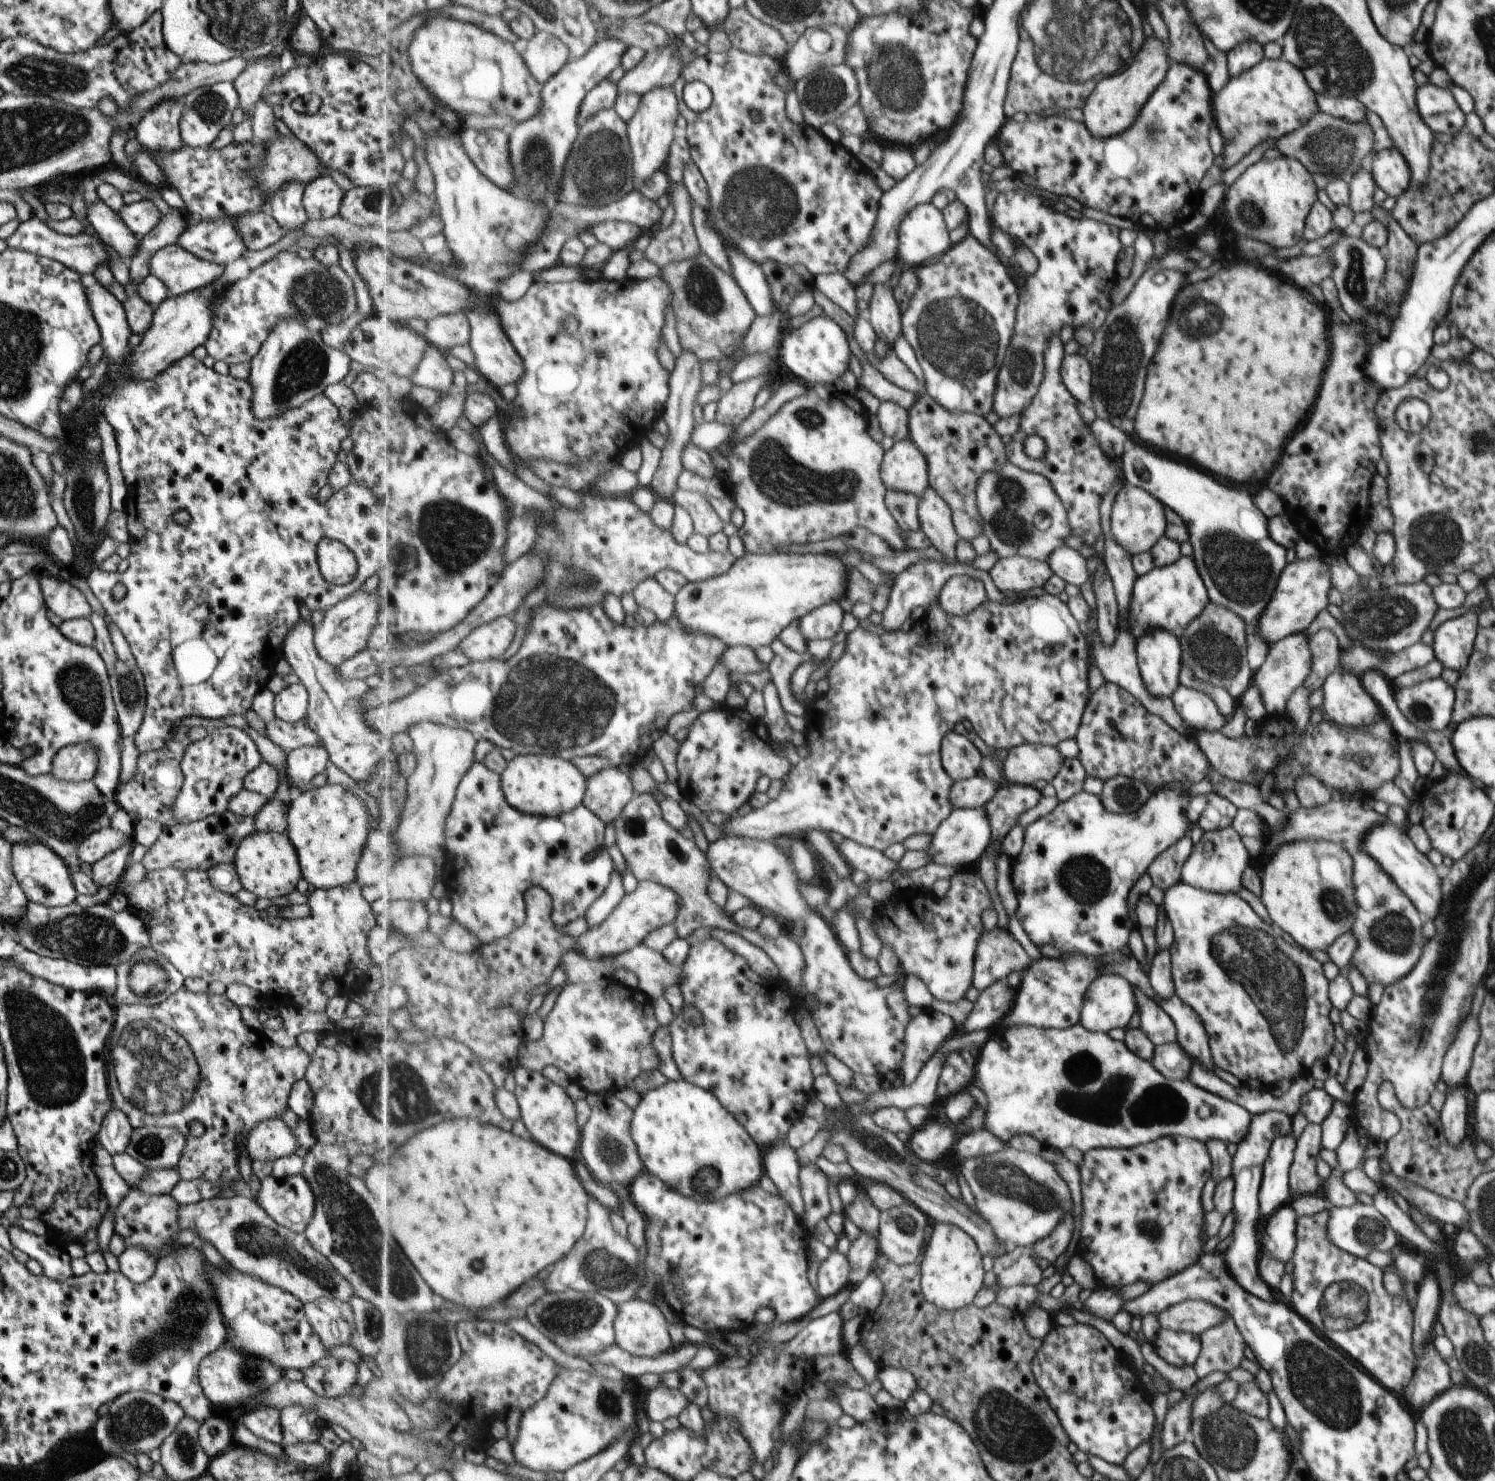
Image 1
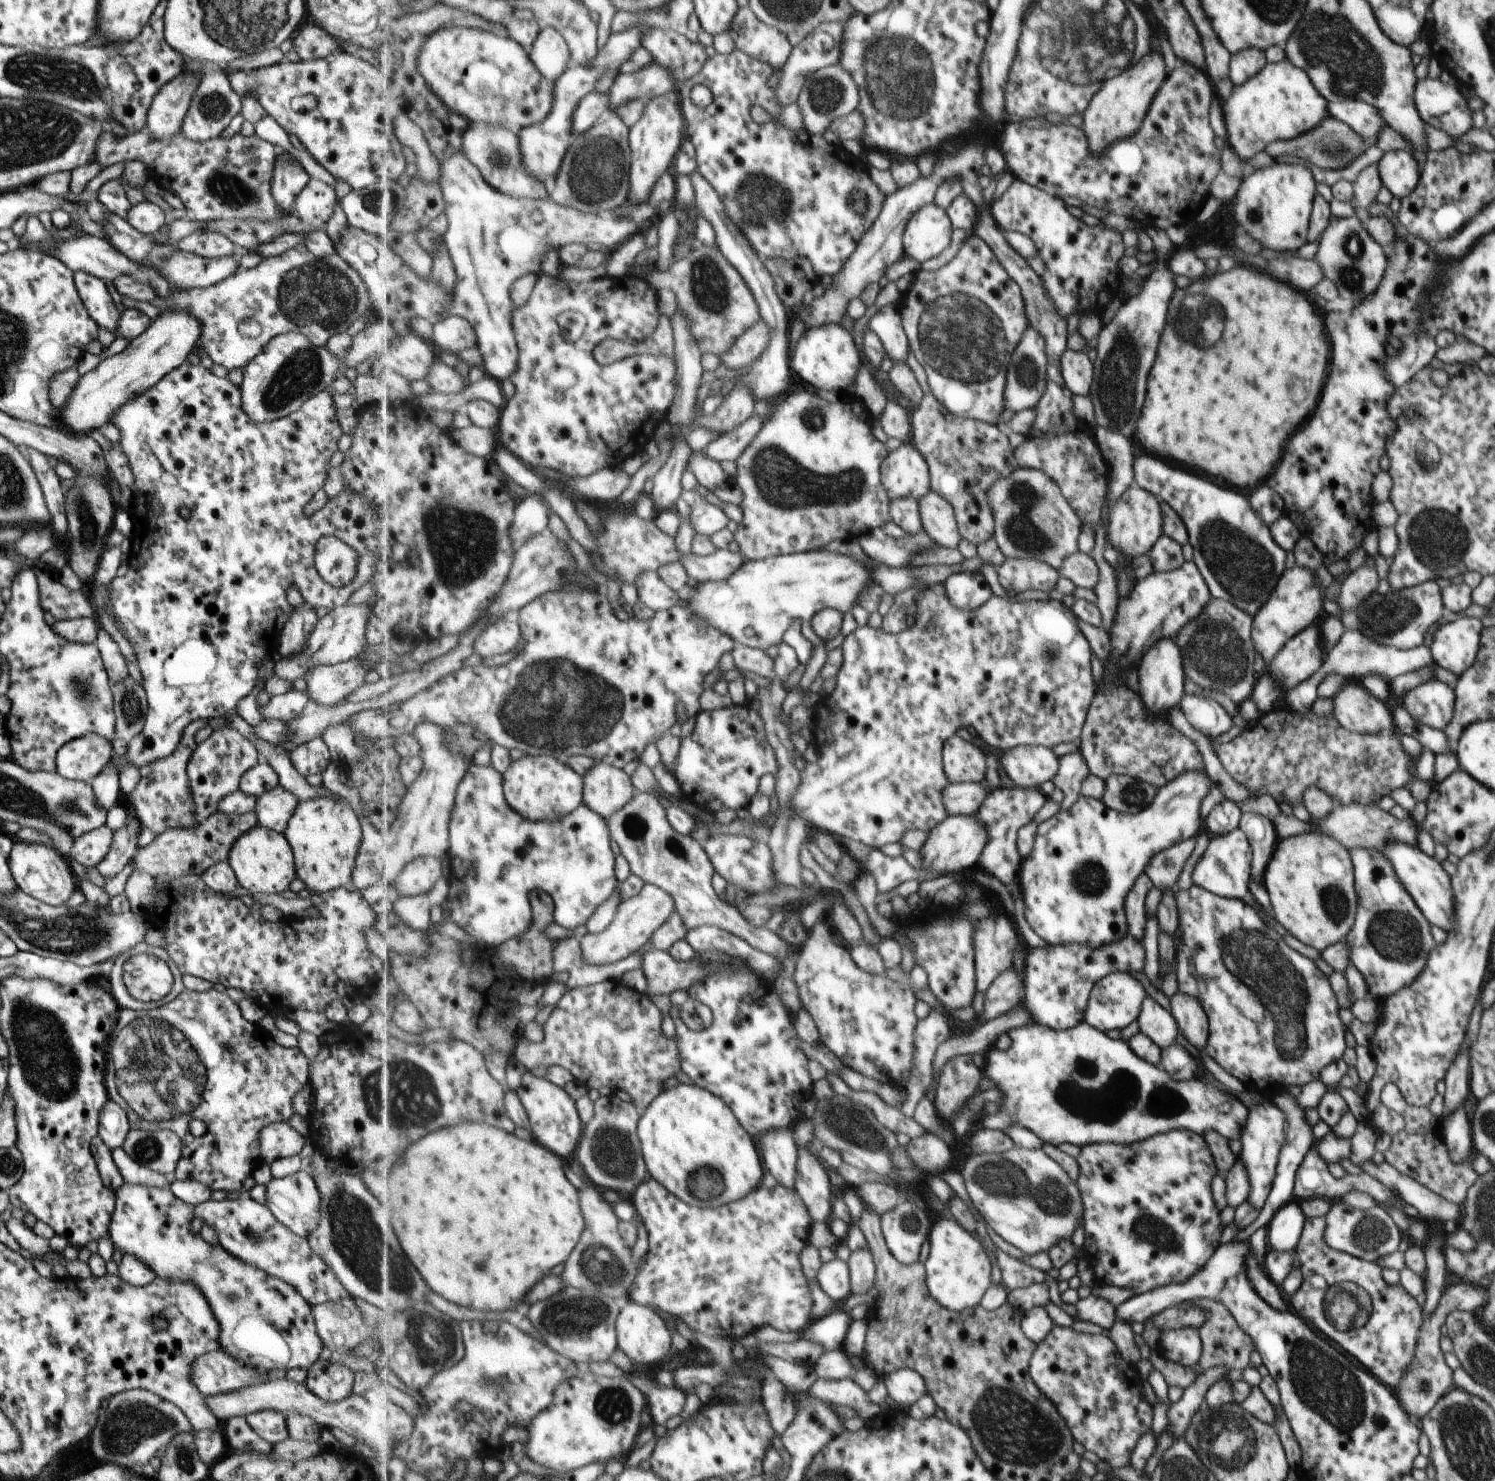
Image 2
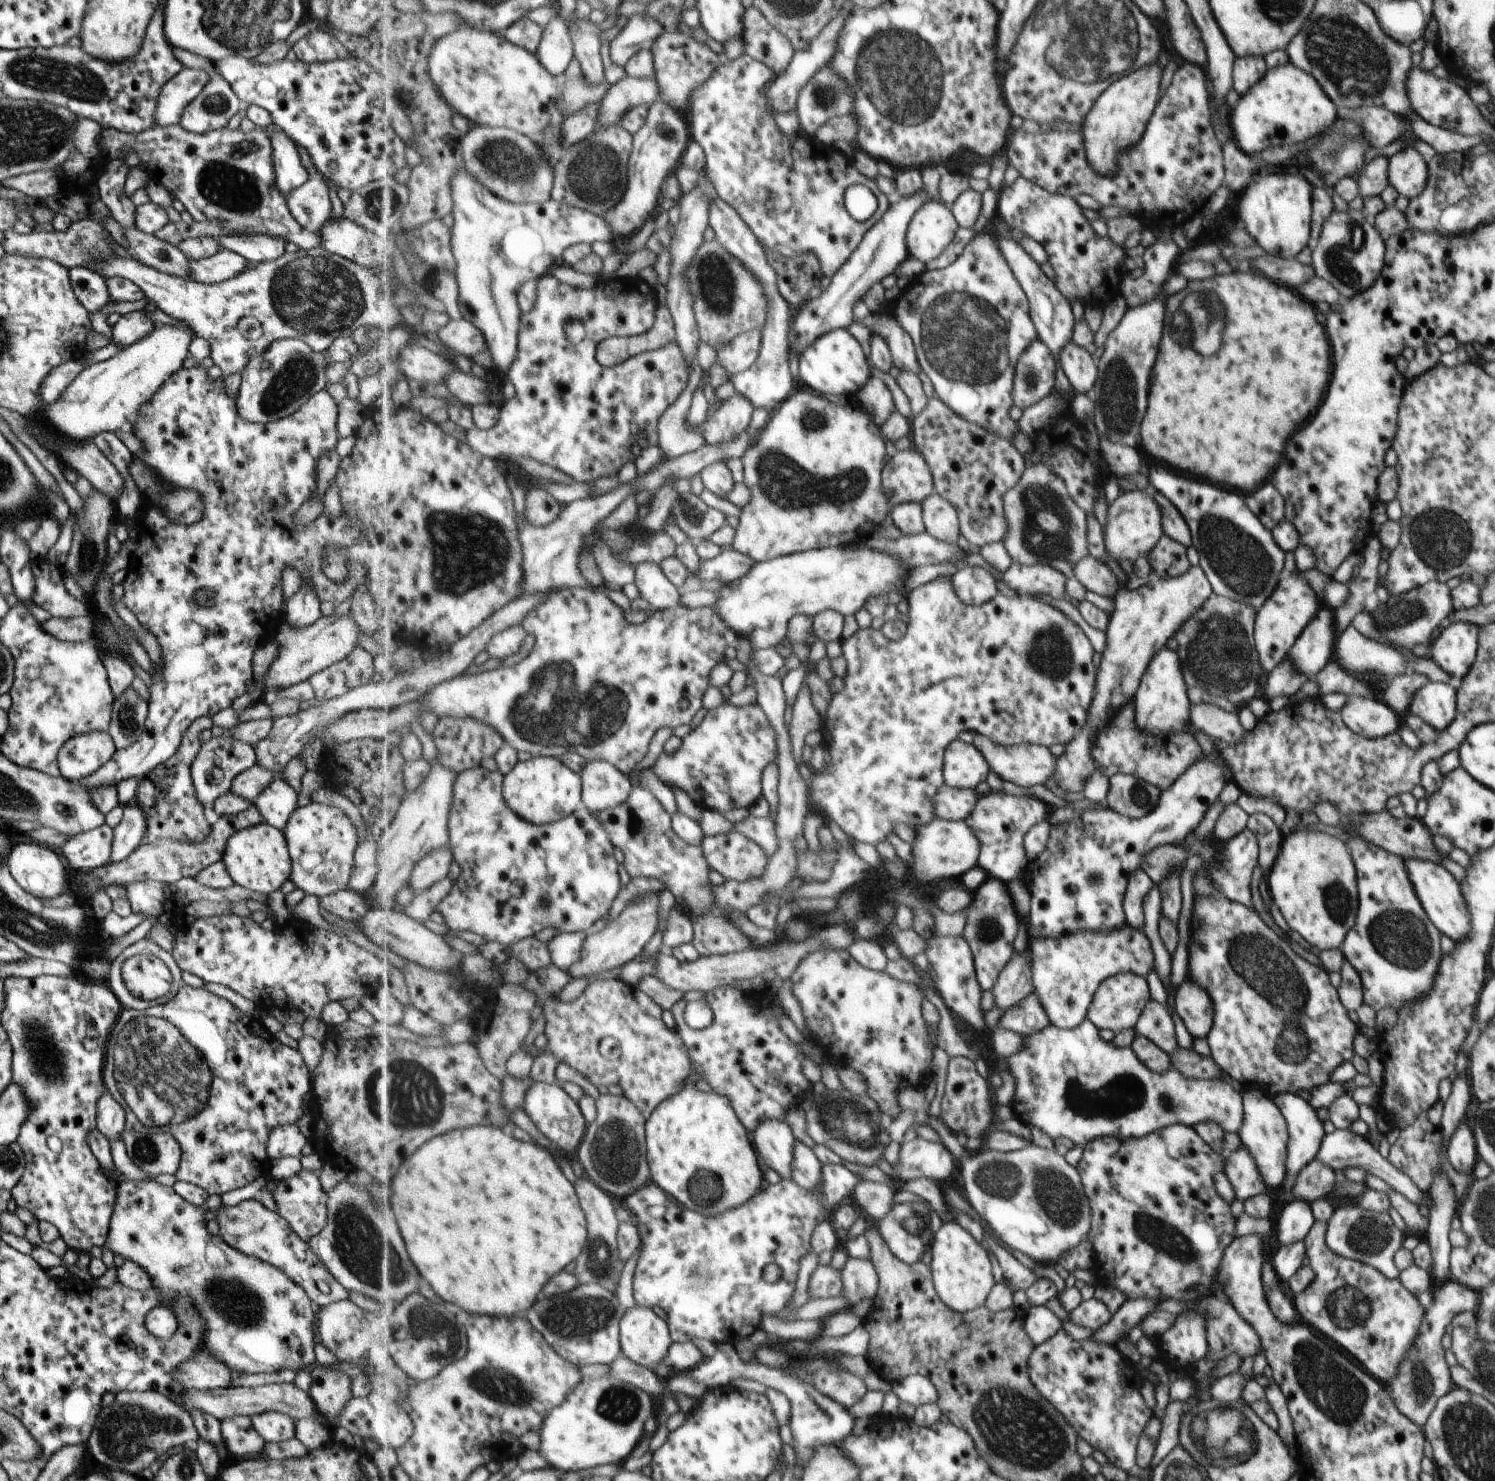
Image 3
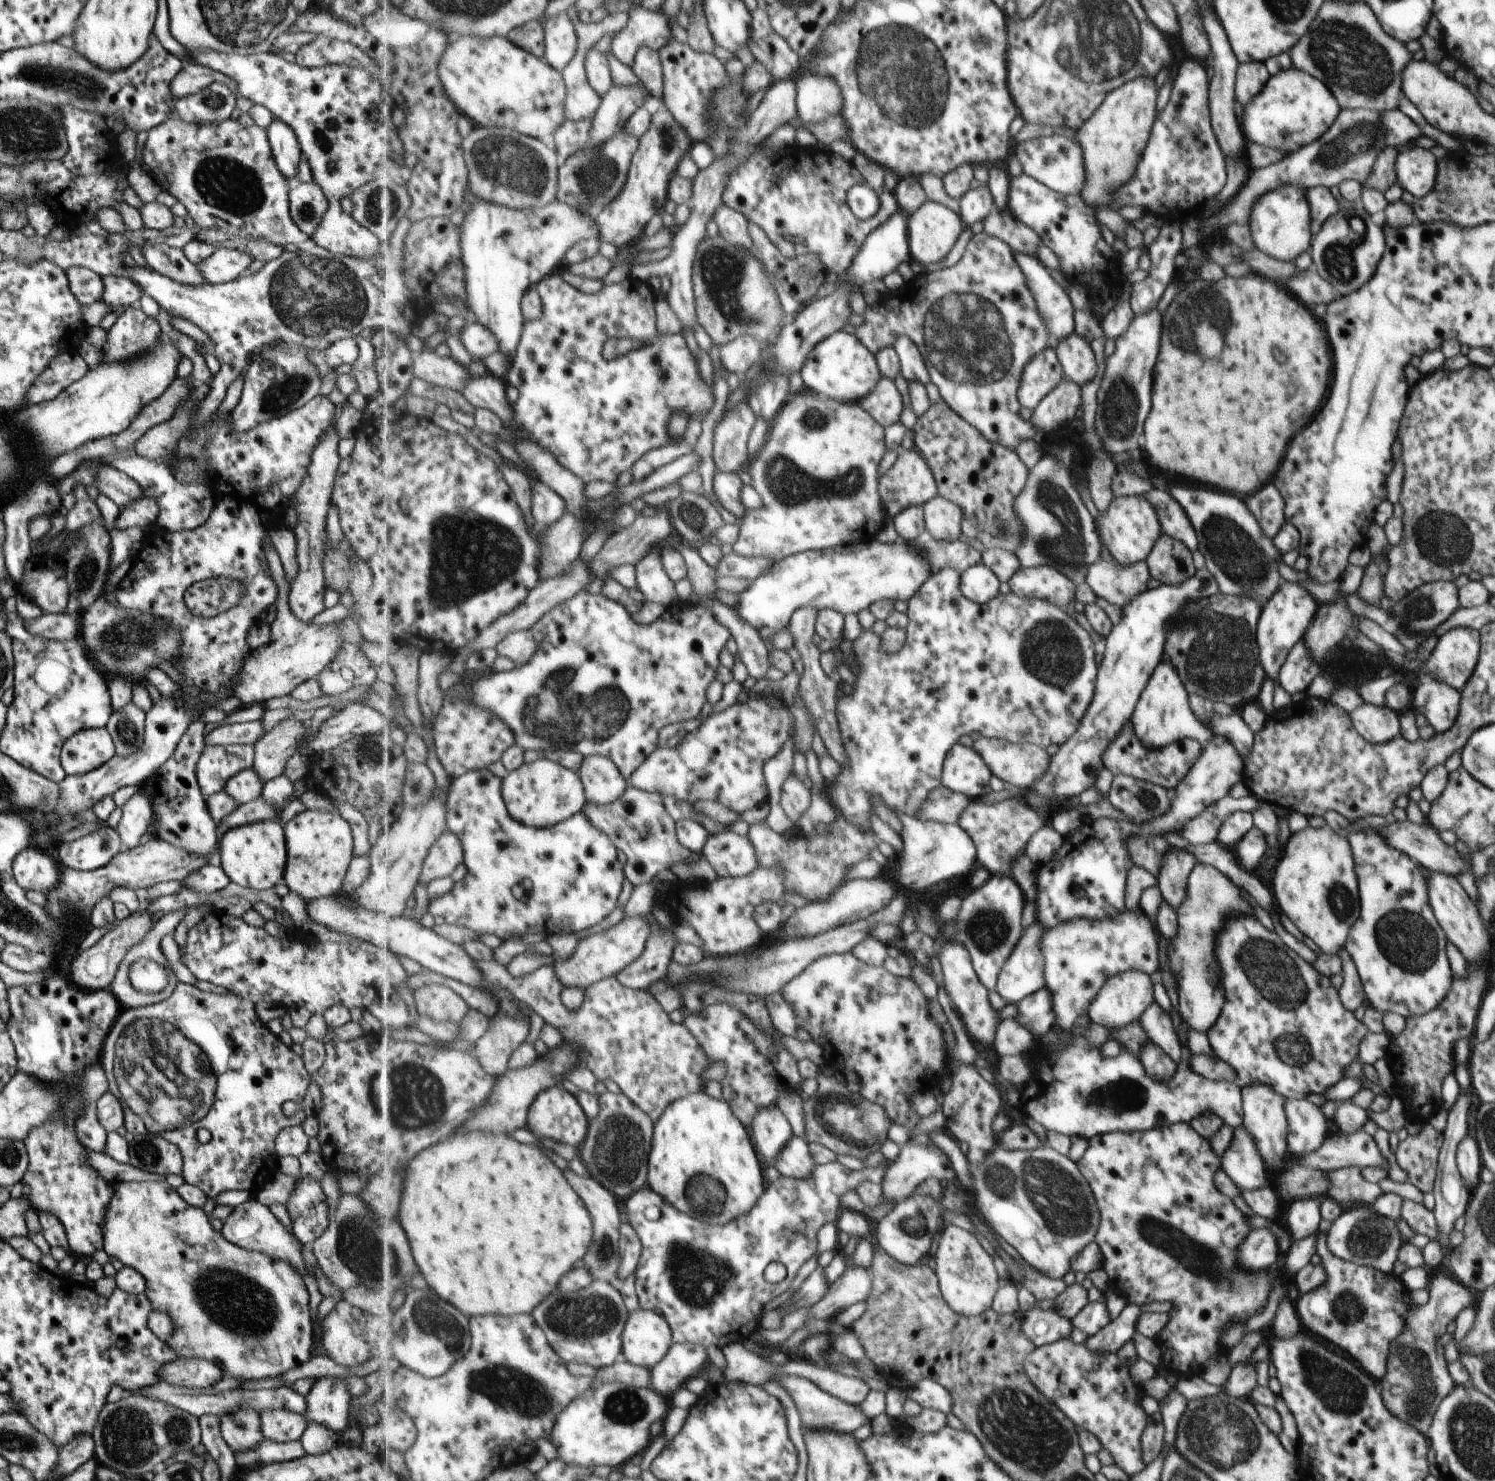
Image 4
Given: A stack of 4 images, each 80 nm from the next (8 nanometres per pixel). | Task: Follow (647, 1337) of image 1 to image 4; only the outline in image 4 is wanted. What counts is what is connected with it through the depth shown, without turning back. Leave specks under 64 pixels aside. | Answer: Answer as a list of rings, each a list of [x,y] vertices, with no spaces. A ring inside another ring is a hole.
[[[641,1308],[631,1312],[623,1341],[626,1359],[651,1370],[664,1360],[672,1348],[672,1326],[664,1315]]]

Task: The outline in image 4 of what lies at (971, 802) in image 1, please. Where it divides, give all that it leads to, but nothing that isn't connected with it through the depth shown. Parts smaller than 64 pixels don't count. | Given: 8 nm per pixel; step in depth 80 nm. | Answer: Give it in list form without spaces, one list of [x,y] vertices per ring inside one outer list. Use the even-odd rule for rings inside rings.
[[[945,785],[933,790],[917,818],[945,824],[958,824],[971,799]]]

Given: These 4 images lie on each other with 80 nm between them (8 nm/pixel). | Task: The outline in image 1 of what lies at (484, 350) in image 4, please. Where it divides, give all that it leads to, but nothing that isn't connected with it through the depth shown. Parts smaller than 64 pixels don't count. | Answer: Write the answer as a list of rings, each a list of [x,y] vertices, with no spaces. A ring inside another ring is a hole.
[[[451,313],[428,321],[424,336],[431,346],[446,352],[449,348],[470,344],[472,328],[465,313]]]

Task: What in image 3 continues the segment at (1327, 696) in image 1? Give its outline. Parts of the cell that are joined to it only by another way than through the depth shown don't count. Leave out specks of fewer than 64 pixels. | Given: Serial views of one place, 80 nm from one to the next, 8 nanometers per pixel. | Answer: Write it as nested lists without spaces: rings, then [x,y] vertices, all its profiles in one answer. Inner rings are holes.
[[[1350,696],[1339,714],[1349,730],[1370,739],[1393,734],[1400,725],[1400,716],[1389,709],[1381,699]]]

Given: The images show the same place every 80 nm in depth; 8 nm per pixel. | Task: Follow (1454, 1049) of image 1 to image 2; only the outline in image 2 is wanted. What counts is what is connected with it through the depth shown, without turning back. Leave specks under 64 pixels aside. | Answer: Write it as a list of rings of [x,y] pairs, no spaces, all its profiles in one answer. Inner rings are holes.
[[[1468,1052],[1457,1054],[1446,1071],[1446,1076],[1443,1078],[1445,1083],[1445,1092],[1443,1097],[1442,1116],[1451,1113],[1457,1107],[1462,1108],[1465,1102],[1465,1096],[1470,1091],[1469,1088],[1469,1063]]]

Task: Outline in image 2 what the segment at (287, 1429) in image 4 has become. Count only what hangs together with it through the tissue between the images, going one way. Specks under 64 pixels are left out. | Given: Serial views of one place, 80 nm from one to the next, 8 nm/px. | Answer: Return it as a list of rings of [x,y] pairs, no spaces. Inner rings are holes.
[[[262,1410],[244,1416],[253,1432],[270,1445],[275,1445],[288,1437],[285,1414],[274,1410]]]

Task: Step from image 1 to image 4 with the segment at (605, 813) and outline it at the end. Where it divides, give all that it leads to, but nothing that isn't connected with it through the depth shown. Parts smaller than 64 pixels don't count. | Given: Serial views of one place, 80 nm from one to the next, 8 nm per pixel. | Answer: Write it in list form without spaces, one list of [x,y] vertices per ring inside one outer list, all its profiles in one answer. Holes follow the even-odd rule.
[[[603,755],[584,757],[578,774],[584,782],[588,802],[608,805],[620,799],[628,789],[629,780],[612,758]]]

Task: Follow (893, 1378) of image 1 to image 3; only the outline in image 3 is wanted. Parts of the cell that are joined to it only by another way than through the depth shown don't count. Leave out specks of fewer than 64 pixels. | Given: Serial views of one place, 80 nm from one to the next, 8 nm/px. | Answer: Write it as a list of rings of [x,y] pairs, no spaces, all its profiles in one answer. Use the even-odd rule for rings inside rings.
[[[921,1374],[901,1375],[901,1378],[893,1383],[892,1391],[903,1402],[909,1402],[916,1408],[929,1403],[938,1403],[940,1399],[937,1385],[929,1377]]]

